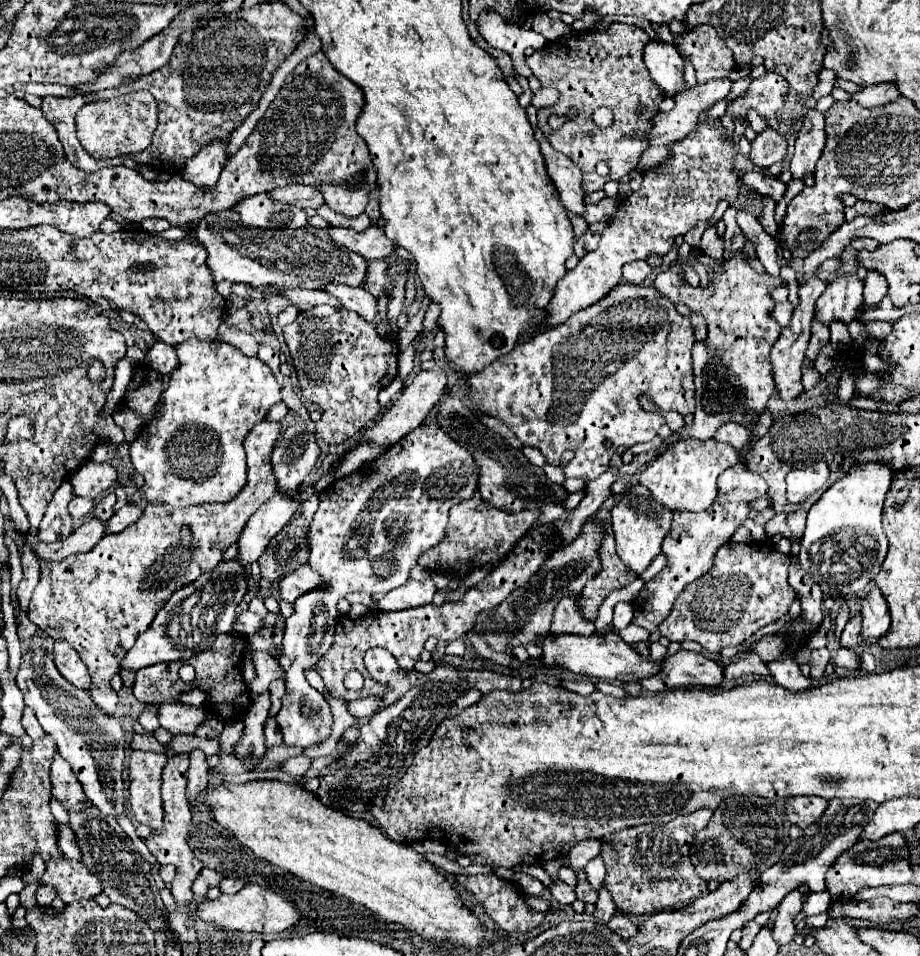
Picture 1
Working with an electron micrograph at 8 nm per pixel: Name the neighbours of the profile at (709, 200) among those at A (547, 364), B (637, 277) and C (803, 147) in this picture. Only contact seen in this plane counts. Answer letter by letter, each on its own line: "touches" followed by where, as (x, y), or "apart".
A: touches (582, 309)
B: touches (628, 263)
C: apart

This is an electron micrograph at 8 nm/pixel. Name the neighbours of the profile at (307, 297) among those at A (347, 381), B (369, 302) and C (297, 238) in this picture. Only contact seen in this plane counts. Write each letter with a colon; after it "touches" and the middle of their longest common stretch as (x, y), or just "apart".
A: touches (322, 304)
B: touches (335, 297)
C: touches (303, 288)

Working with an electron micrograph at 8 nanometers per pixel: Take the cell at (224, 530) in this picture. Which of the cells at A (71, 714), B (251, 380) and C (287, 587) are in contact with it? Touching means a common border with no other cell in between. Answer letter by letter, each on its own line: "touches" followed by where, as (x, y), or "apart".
A: touches (35, 624)
B: touches (216, 503)
C: apart

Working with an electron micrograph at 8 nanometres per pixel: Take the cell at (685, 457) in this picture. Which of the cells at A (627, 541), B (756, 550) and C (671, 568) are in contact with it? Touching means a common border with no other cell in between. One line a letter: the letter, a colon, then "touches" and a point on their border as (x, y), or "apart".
A: touches (654, 497)
B: apart
C: touches (715, 496)

